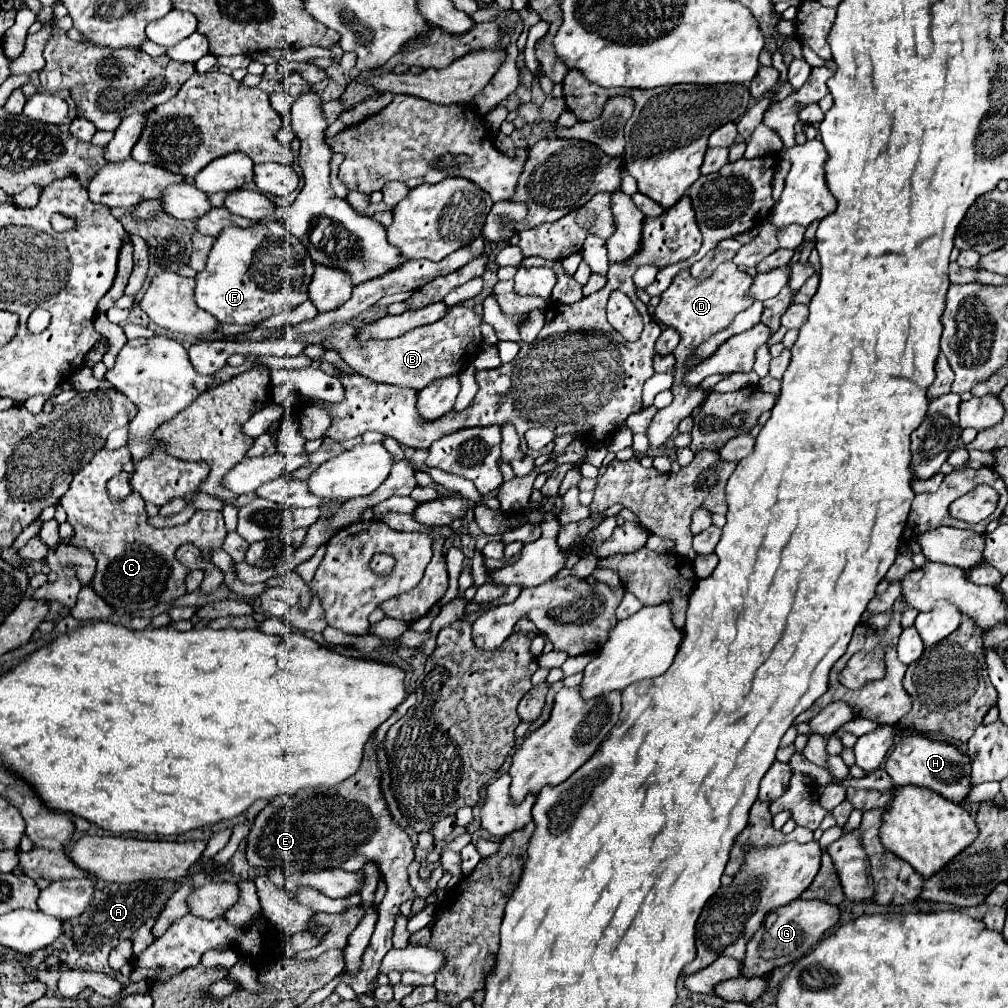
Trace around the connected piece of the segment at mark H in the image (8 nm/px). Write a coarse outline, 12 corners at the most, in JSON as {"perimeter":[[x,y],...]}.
{"perimeter":[[923,735],[905,737],[885,761],[897,785],[961,803],[969,759]]}

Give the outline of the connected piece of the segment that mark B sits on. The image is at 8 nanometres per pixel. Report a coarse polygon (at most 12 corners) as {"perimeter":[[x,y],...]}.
{"perimeter":[[449,307],[437,323],[357,343],[363,323],[325,343],[359,375],[421,391],[483,343],[483,317]]}

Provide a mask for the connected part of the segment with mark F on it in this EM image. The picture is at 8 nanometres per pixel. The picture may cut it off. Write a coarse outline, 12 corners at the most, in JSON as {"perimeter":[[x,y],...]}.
{"perimeter":[[277,219],[217,235],[195,299],[221,323],[307,301],[307,249]]}

